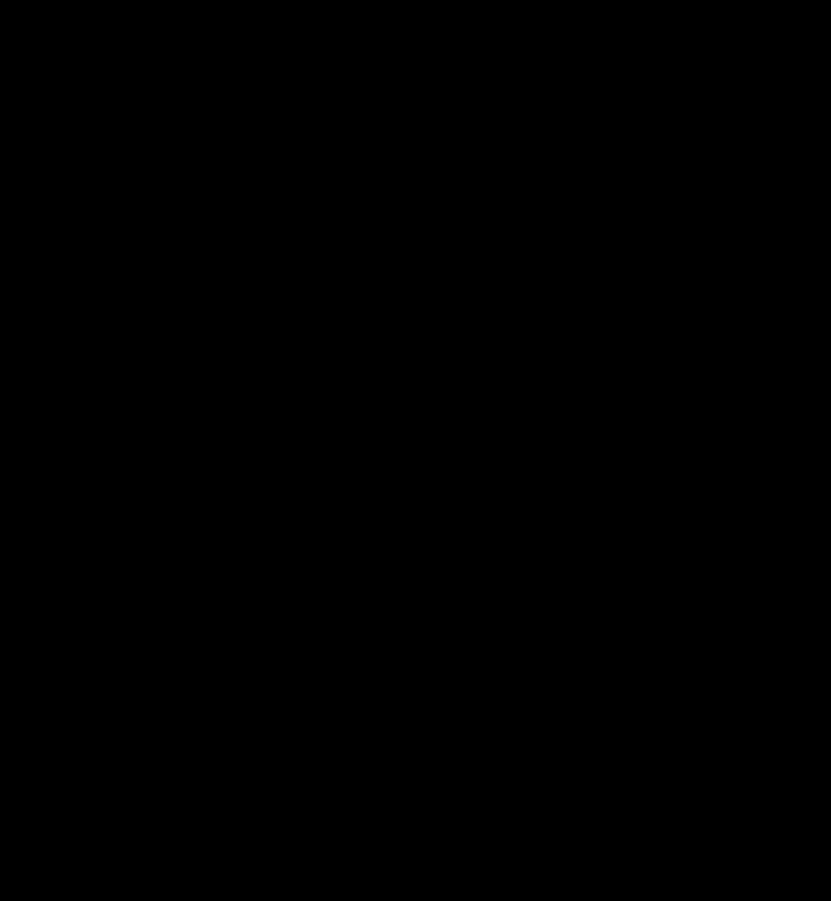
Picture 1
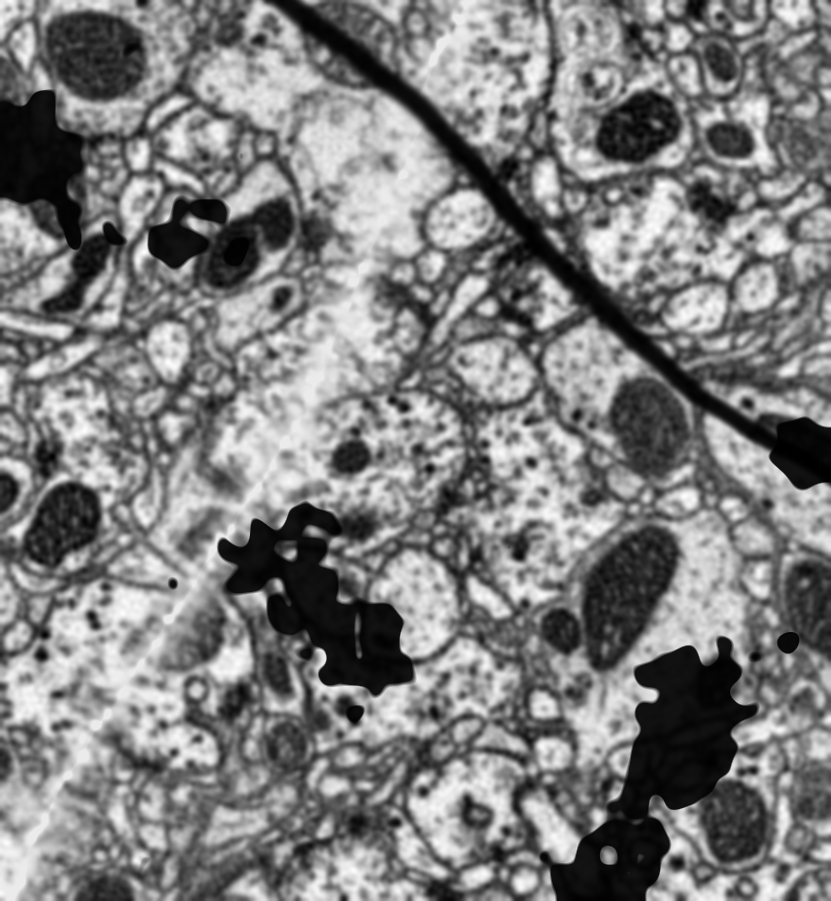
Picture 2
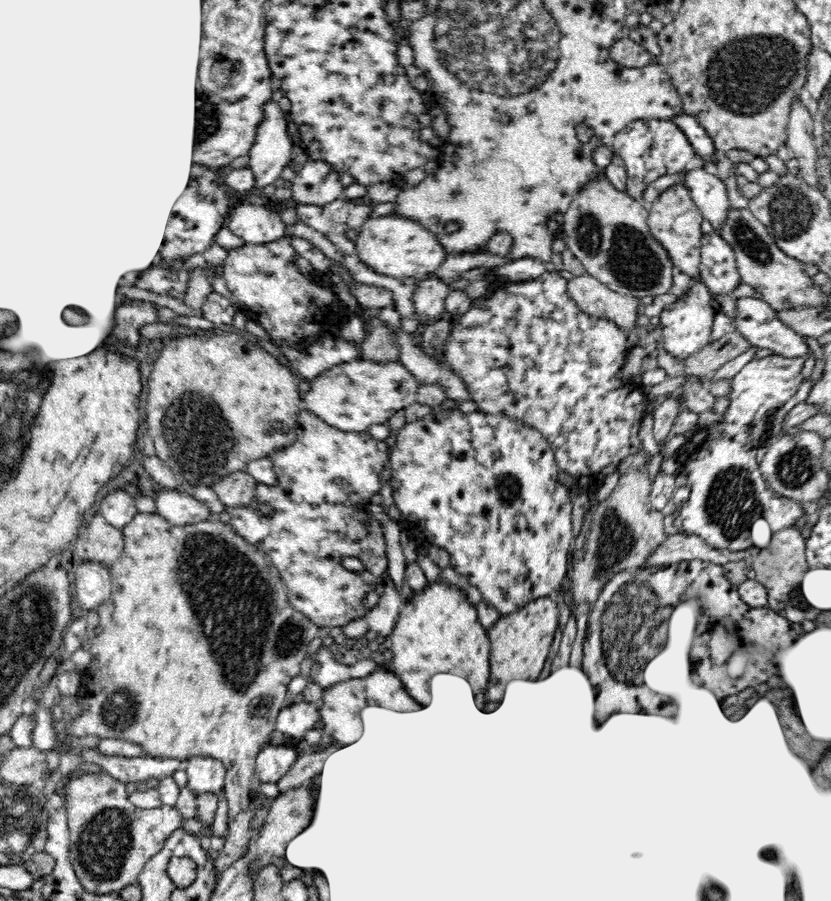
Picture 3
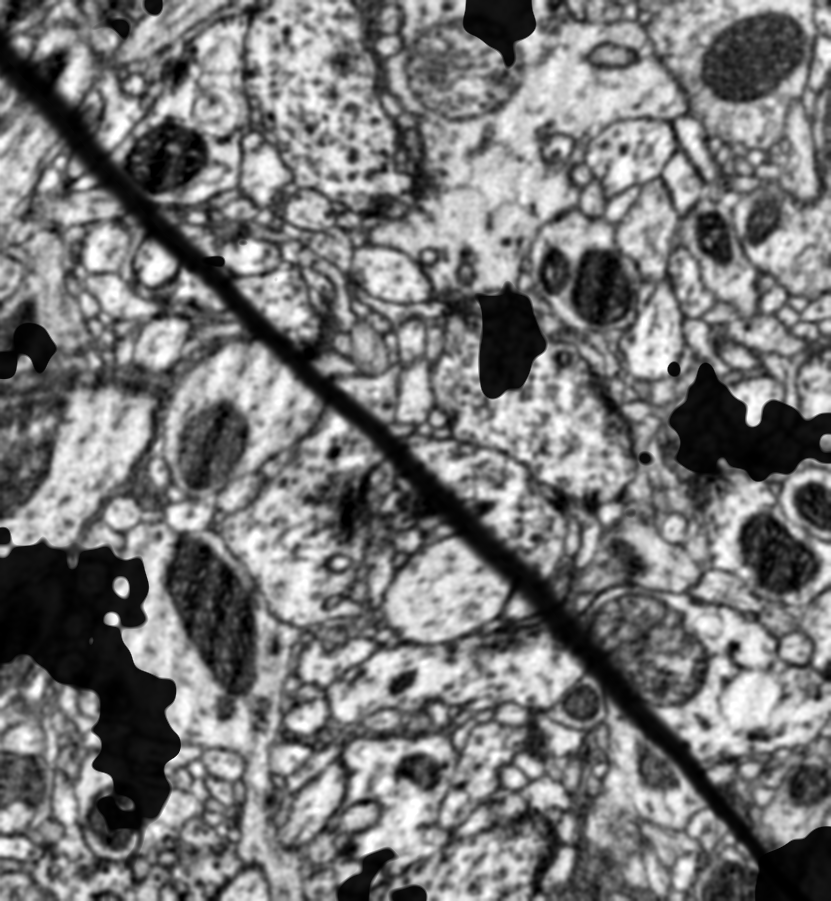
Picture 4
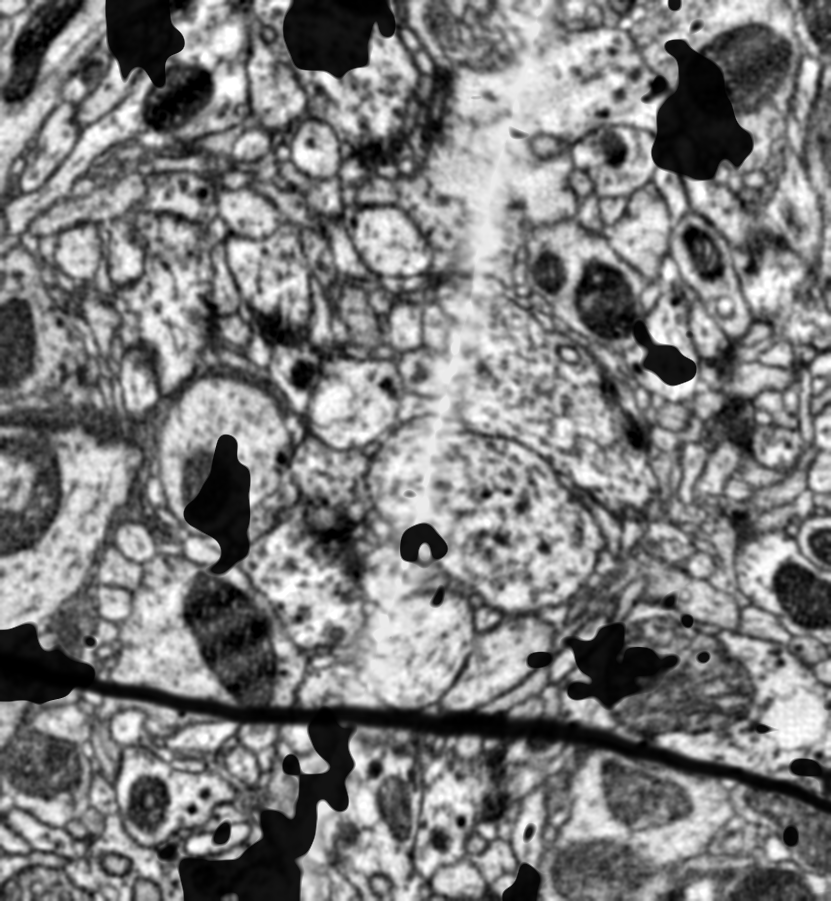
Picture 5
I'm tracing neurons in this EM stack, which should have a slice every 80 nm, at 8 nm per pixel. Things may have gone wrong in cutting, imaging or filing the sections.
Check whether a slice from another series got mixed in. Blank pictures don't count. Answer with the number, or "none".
none

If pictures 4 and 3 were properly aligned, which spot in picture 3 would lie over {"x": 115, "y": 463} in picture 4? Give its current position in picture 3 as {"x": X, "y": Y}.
{"x": 102, "y": 450}

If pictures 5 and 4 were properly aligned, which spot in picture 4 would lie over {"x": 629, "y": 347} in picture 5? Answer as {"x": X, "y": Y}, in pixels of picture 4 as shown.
{"x": 624, "y": 334}

